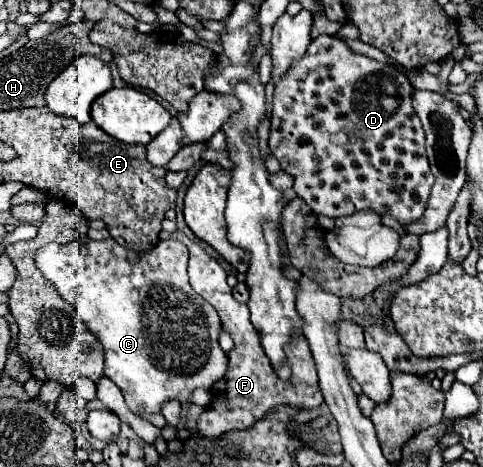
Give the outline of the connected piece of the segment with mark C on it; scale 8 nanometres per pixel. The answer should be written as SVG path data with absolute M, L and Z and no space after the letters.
M72 240L64 245L49 243L36 251L34 262L44 278L54 284L58 294L76 308L78 318L104 344L104 376L122 390L132 412L138 412L140 408L146 412L160 412L160 406L166 400L188 402L194 388L210 388L224 376L228 356L218 346L220 318L214 306L192 290L186 274L188 250L182 242L160 240L142 256L118 246L116 240Z

